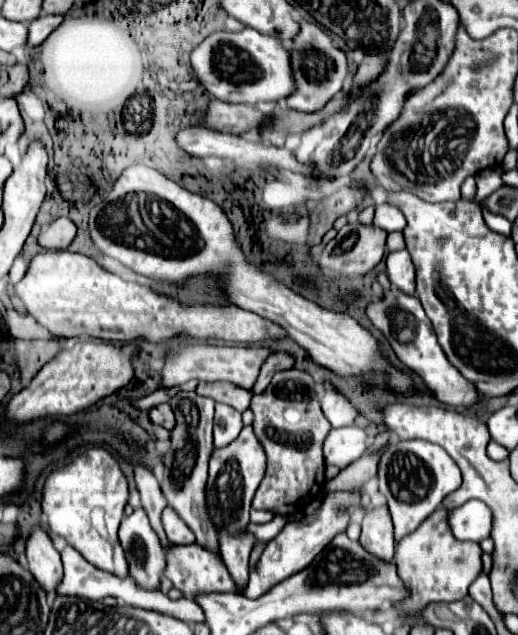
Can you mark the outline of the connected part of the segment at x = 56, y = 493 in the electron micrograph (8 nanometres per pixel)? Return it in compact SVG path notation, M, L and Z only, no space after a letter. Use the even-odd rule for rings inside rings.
M92 446L70 464L48 474L42 488L42 514L48 520L50 532L72 544L92 566L124 578L128 576L128 560L118 540L118 526L126 500L128 482L120 462L106 448Z

